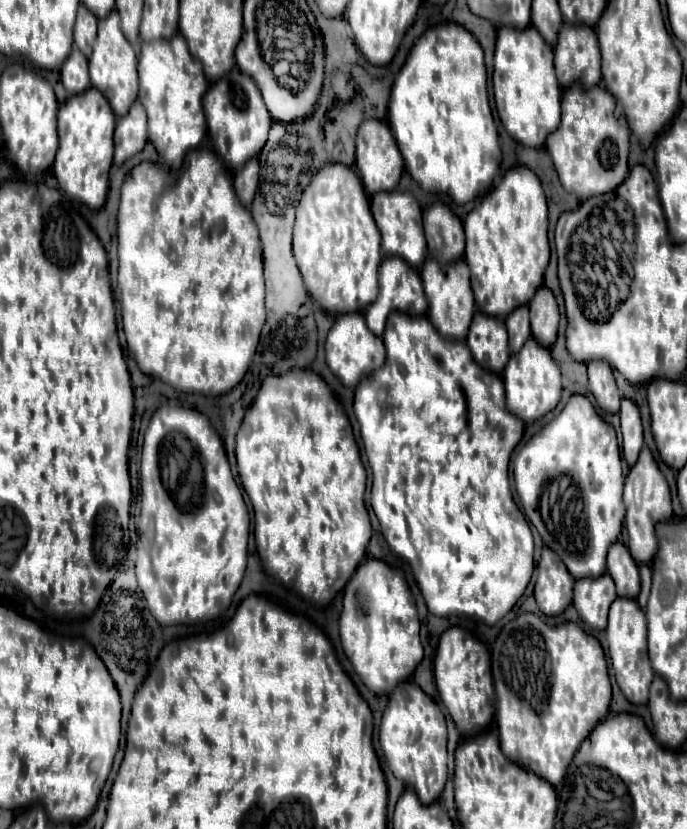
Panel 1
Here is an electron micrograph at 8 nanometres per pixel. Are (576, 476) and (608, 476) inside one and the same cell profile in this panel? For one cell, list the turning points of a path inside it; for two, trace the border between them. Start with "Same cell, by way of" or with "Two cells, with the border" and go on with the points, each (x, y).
Same cell, by way of (586, 457), (597, 460)

